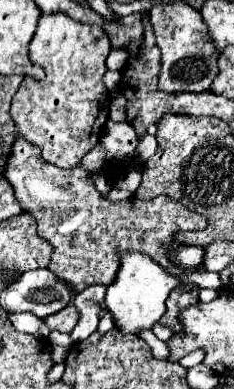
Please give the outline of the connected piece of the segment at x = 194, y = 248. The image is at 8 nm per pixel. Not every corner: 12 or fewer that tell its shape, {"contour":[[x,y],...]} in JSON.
{"contour":[[182,245],[174,249],[172,261],[186,269],[202,263],[204,247]]}

